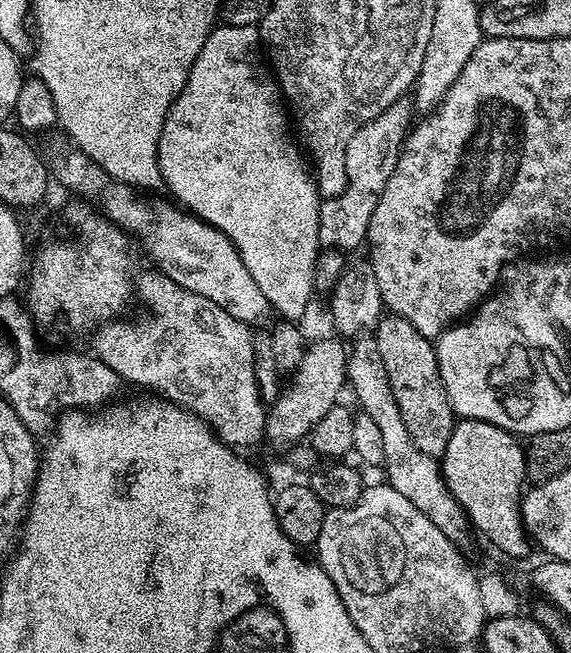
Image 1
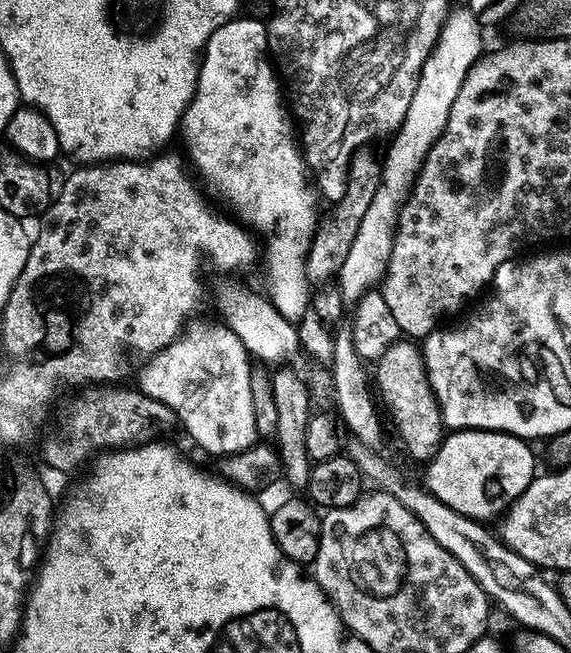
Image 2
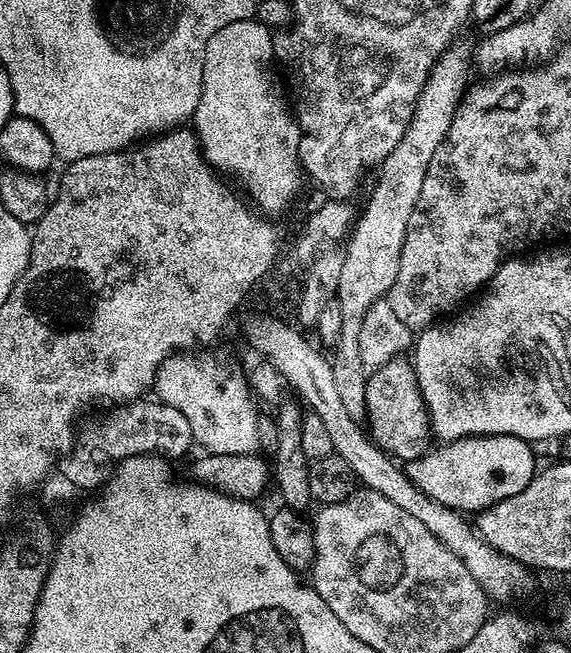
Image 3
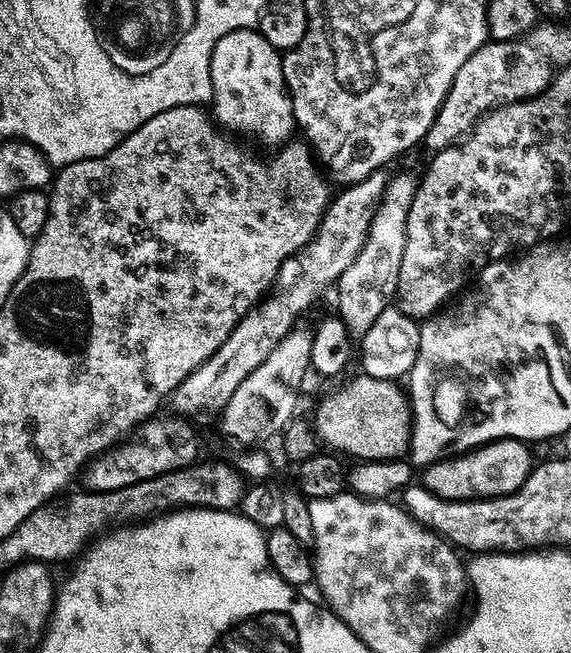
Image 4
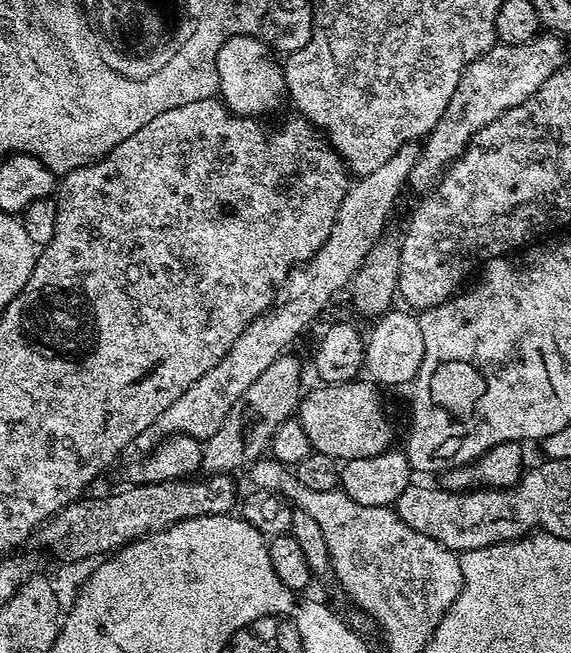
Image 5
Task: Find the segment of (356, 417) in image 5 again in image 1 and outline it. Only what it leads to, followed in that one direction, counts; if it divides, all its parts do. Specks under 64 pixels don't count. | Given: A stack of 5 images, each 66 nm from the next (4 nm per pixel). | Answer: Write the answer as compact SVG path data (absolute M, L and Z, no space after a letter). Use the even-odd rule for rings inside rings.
M391 314L385 315L376 325L374 337L390 378L390 390L399 423L410 430L410 438L414 438L414 446L418 446L422 454L442 457L458 417L452 410L452 403L440 377L435 343L429 337L418 334L410 322Z

